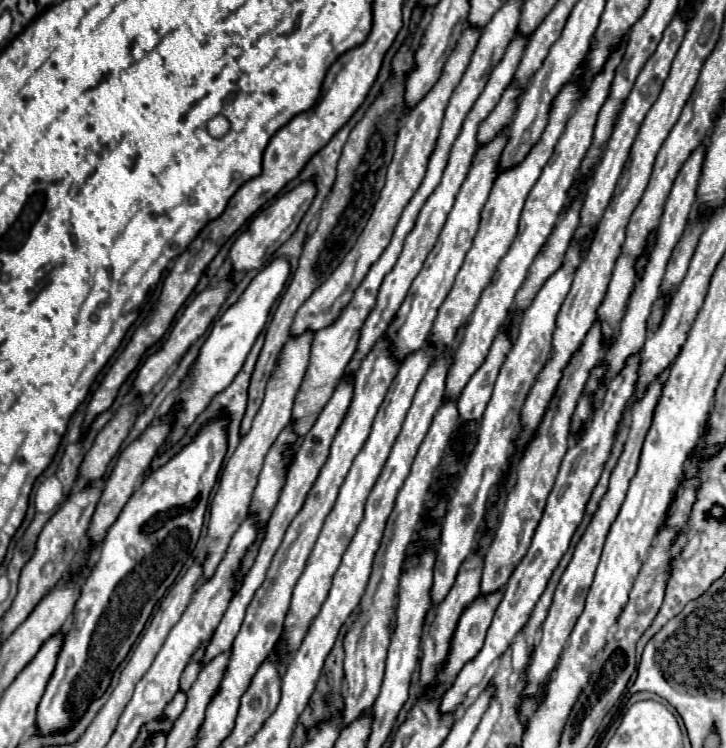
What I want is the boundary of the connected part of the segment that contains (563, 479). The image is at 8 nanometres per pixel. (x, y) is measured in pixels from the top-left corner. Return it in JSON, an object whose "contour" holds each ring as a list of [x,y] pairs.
{"contour":[[[641,352],[631,354],[627,358],[625,368],[615,378],[611,378],[607,382],[605,398],[597,406],[597,410],[593,412],[593,418],[591,418],[587,430],[583,432],[579,442],[575,442],[567,450],[567,454],[565,454],[565,458],[561,462],[557,480],[553,484],[553,490],[551,490],[551,494],[547,498],[547,506],[543,510],[539,526],[535,528],[531,546],[529,546],[527,554],[521,558],[521,562],[515,566],[515,570],[513,570],[513,574],[511,574],[511,578],[509,578],[509,582],[505,586],[505,596],[503,596],[501,604],[495,610],[495,616],[493,616],[493,622],[489,626],[485,644],[483,644],[481,652],[469,664],[463,666],[463,670],[455,678],[455,684],[445,692],[443,702],[441,702],[441,712],[453,712],[453,710],[457,710],[463,704],[463,700],[467,696],[467,690],[483,680],[483,676],[487,674],[487,668],[491,666],[491,662],[495,662],[509,648],[509,644],[513,642],[515,634],[527,624],[529,614],[533,612],[539,596],[543,594],[543,590],[547,586],[547,580],[551,578],[553,570],[557,568],[561,556],[567,552],[571,536],[573,536],[573,532],[577,530],[577,526],[583,520],[585,504],[587,504],[595,484],[599,482],[603,466],[605,466],[605,462],[607,462],[607,458],[611,454],[611,446],[613,446],[613,440],[617,436],[617,428],[621,424],[621,418],[623,418],[625,410],[631,406],[633,394],[637,390],[635,384],[637,384],[637,376],[639,376],[637,374],[639,372],[639,364],[641,364]]]}

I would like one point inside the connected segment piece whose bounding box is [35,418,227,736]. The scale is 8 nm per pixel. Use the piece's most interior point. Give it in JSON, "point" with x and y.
{"point":[146,548]}

